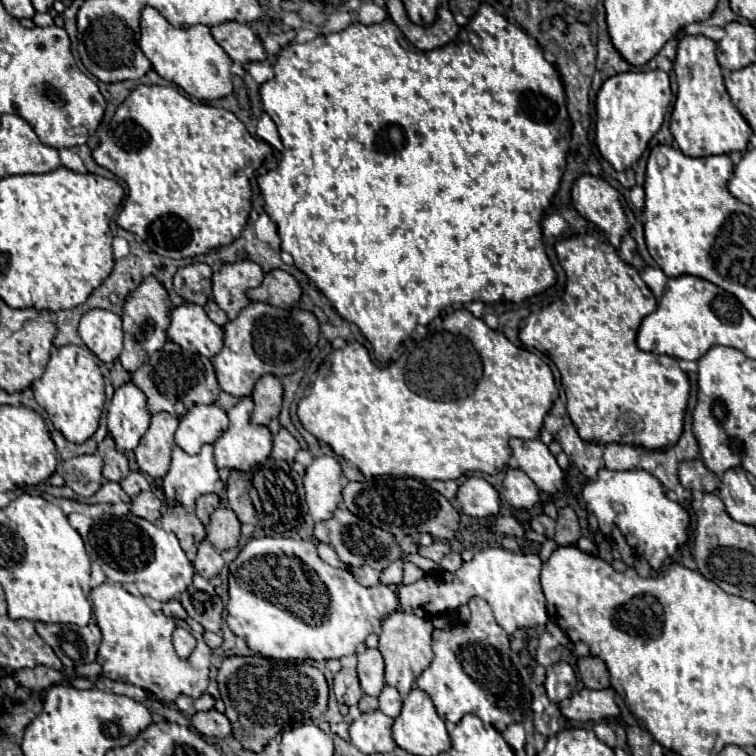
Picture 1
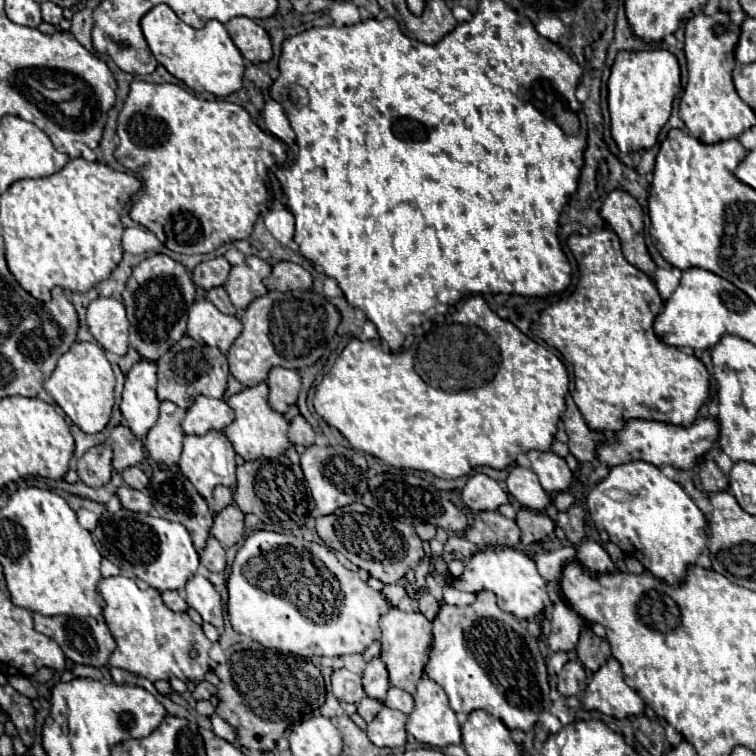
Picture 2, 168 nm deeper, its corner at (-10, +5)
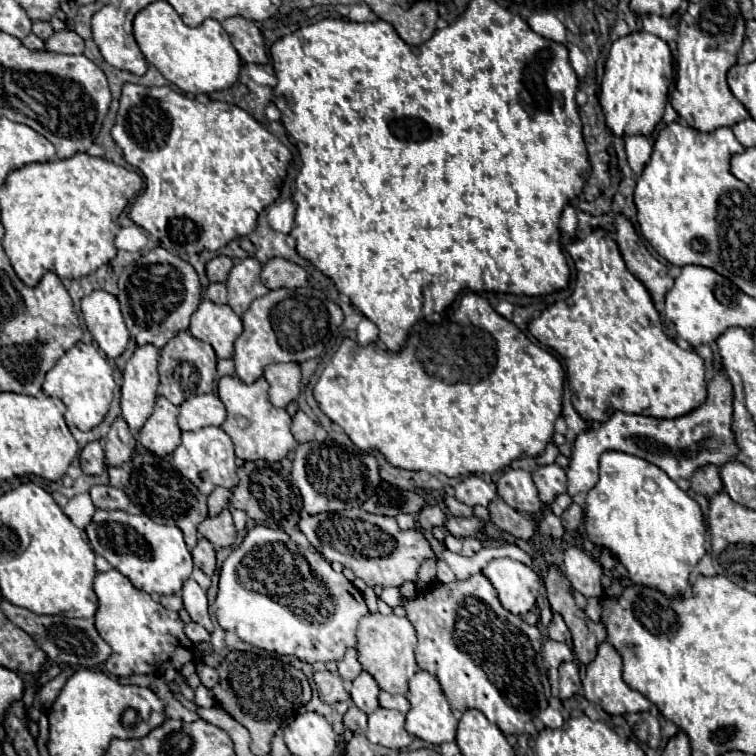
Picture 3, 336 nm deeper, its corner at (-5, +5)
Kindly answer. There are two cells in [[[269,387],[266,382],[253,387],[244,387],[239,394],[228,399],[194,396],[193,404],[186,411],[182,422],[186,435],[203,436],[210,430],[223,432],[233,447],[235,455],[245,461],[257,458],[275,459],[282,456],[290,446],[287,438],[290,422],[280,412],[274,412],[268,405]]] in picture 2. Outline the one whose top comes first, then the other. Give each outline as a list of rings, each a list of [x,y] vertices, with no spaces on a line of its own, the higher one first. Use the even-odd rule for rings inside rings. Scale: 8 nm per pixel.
[[[266,382],[253,387],[244,387],[239,394],[226,399],[227,405],[234,412],[234,419],[229,426],[222,430],[225,437],[233,447],[235,455],[241,456],[245,461],[257,458],[275,459],[282,456],[290,446],[287,438],[290,422],[280,412],[274,412],[268,405],[269,387]]]
[[[198,395],[186,411],[182,428],[186,435],[203,436],[210,430],[222,432],[233,419],[234,412],[226,399]]]

